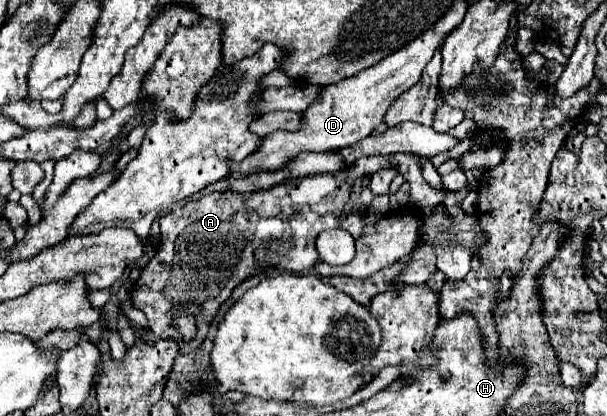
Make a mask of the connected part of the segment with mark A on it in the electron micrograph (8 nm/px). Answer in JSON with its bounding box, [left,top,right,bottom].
[132,154,446,352]

